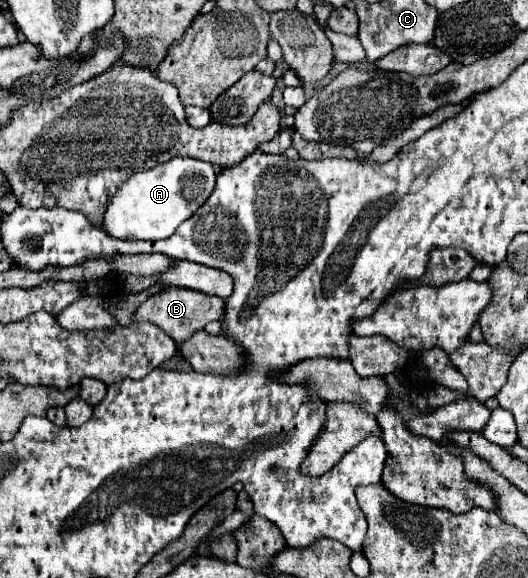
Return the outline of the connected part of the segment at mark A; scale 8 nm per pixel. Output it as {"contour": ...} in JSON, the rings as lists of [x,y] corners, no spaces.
{"contour":[[[175,156],[151,170],[133,174],[119,192],[109,200],[103,228],[113,238],[121,240],[163,240],[169,238],[181,222],[191,218],[211,196],[217,182],[213,164]]]}

